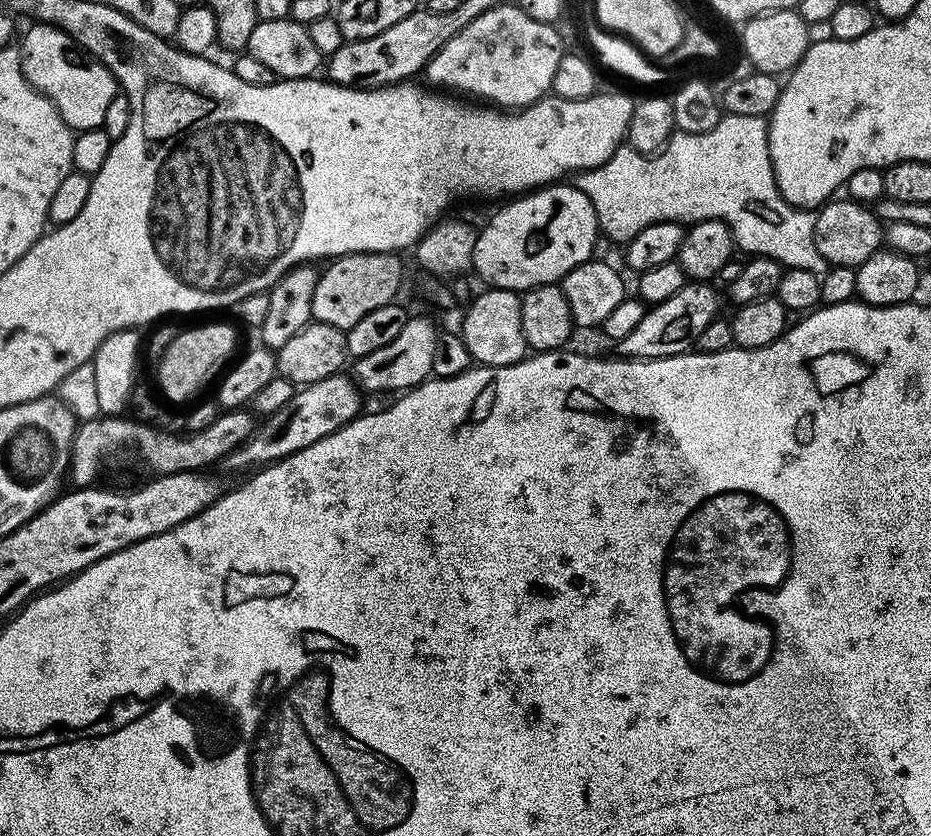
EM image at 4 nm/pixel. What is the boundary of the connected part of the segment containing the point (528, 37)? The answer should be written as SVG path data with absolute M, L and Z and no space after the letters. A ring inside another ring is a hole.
M502 2L497 8L486 10L486 14L478 14L466 30L458 30L430 58L422 76L437 89L451 90L504 110L528 108L552 92L555 71L566 53L560 38L561 33L551 24L530 18L515 3Z

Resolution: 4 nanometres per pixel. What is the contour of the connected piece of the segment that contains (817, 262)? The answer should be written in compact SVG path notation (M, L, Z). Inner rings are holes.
M725 115L712 130L705 133L677 131L672 141L663 145L661 156L643 156L635 147L621 146L605 164L581 172L574 183L596 211L596 222L601 233L612 240L633 240L646 226L673 220L676 224L691 226L702 220L721 220L731 230L735 247L752 256L765 256L777 260L785 268L805 268L819 273L826 261L818 254L818 246L807 245L804 256L800 256L800 243L806 240L805 213L795 208L778 190L774 178L772 159L768 149L768 120L764 116Z

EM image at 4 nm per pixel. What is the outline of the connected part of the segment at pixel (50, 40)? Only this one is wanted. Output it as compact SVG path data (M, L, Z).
M39 22L31 26L33 28L25 34L24 41L18 44L22 74L29 86L37 88L56 107L68 127L77 133L101 127L110 102L114 102L118 94L111 70L78 47L61 28Z

